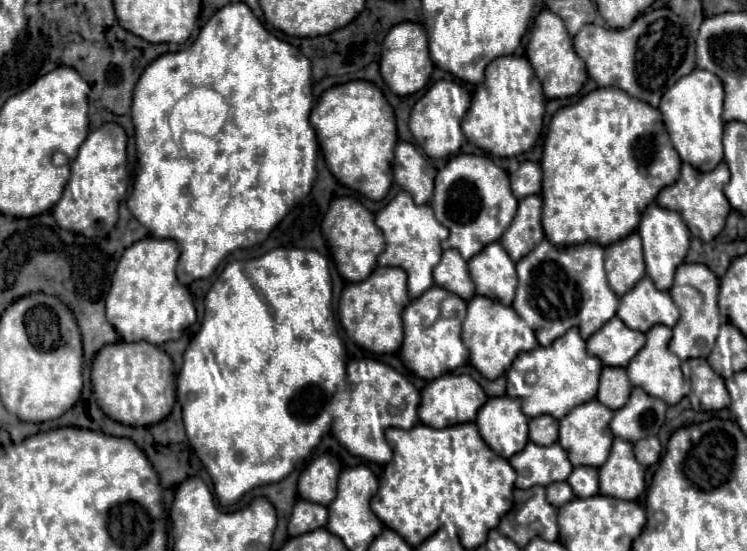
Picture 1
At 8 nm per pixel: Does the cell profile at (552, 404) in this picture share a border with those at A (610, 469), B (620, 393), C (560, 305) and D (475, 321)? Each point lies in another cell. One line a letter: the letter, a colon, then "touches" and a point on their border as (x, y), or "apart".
A: apart
B: touches (598, 382)
C: touches (562, 335)
D: touches (517, 355)

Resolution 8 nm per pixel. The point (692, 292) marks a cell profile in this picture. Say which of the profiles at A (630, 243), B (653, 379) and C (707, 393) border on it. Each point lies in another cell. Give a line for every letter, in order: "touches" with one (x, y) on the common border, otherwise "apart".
A: apart
B: touches (670, 350)
C: touches (695, 357)

